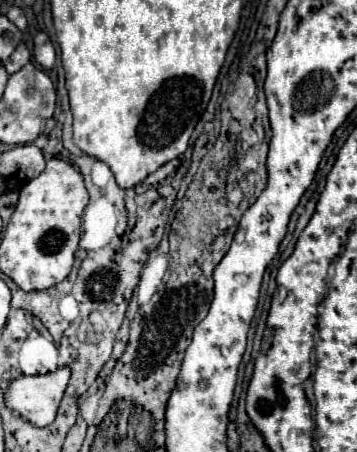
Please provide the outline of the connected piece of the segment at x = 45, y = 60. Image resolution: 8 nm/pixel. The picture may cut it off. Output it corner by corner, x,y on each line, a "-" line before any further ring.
39,32
35,36
35,48
33,48
33,56
35,56
35,61
44,71
51,69
51,66
55,64
55,48
49,36
45,32

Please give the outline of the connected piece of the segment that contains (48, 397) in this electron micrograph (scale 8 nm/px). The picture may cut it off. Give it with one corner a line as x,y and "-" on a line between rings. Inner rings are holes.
57,368
43,376
19,376
5,392
5,406
33,426
47,426
55,420
59,402
69,382
69,368

